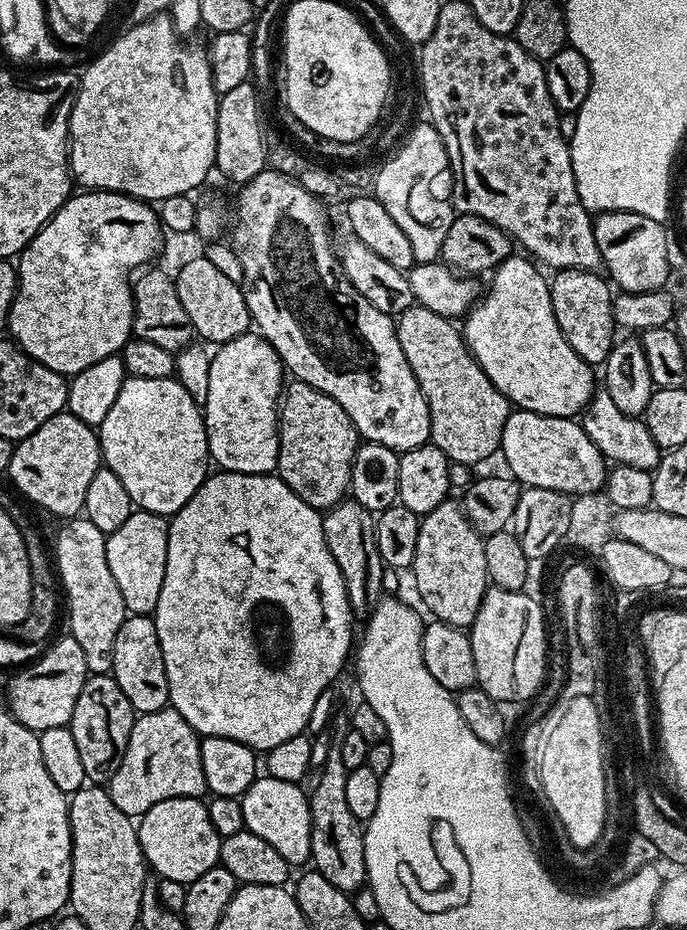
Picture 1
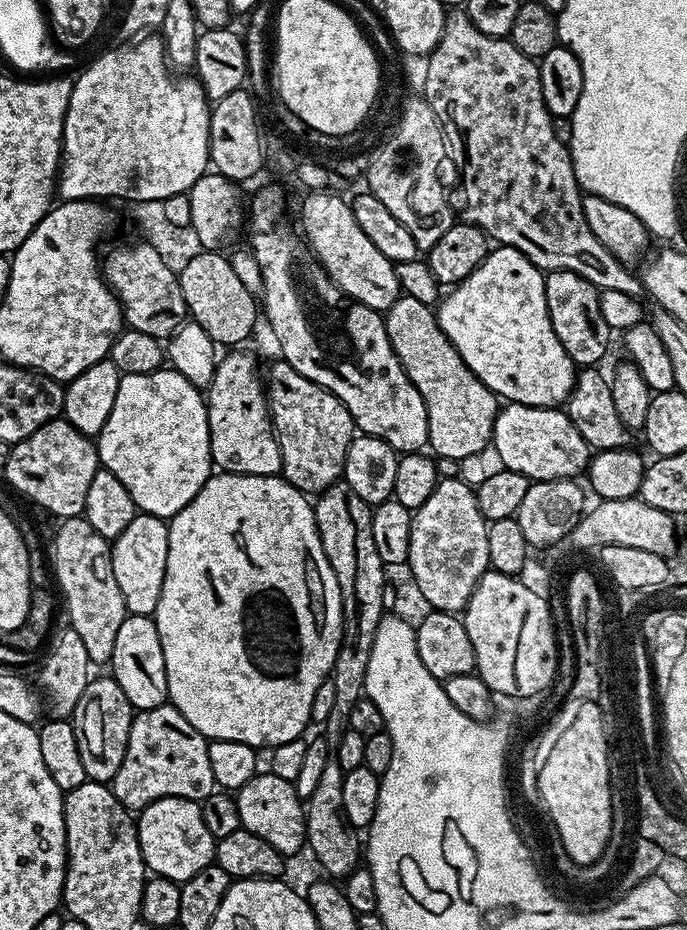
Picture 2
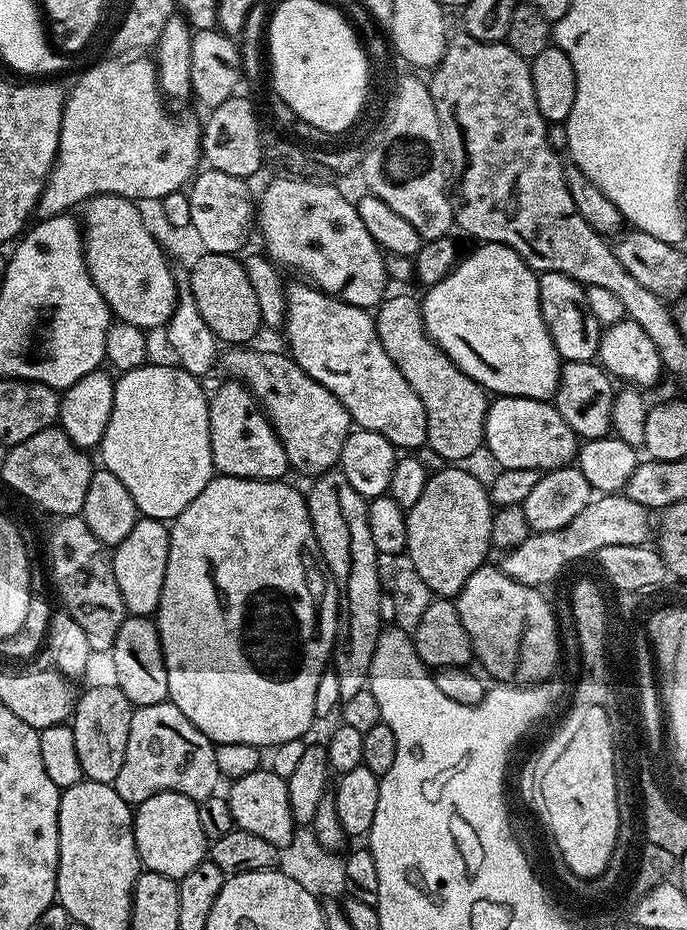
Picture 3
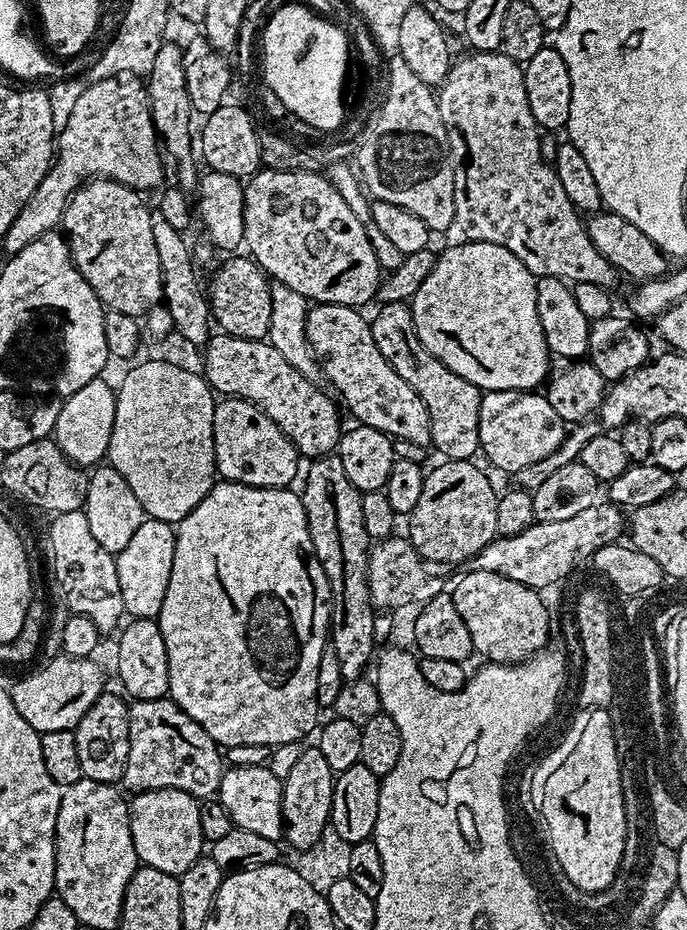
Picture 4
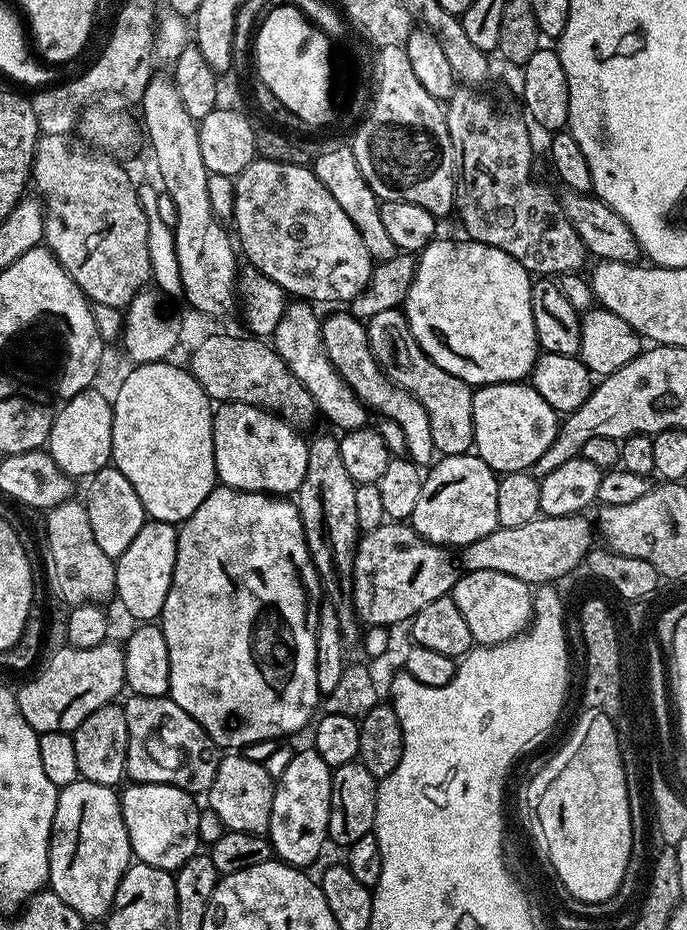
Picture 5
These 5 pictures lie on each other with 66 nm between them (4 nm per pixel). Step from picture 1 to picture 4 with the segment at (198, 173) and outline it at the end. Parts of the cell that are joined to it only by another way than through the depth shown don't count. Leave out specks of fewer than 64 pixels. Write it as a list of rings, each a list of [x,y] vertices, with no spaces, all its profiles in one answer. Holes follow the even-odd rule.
[[[136,78],[94,80],[87,86],[89,88],[84,88],[77,94],[76,101],[73,102],[72,109],[68,112],[68,117],[65,120],[63,117],[52,168],[46,174],[46,178],[42,178],[42,182],[38,182],[38,190],[34,190],[34,194],[30,194],[30,202],[26,202],[26,206],[22,206],[18,218],[14,218],[10,230],[6,230],[6,234],[2,238],[5,253],[8,256],[18,254],[18,250],[26,250],[26,246],[30,246],[30,242],[34,242],[34,238],[42,238],[42,234],[59,229],[68,200],[90,180],[100,177],[137,190],[156,187],[159,189],[165,183],[165,181],[163,182],[164,164],[160,161],[162,141],[157,135],[155,124],[151,118],[147,87]]]

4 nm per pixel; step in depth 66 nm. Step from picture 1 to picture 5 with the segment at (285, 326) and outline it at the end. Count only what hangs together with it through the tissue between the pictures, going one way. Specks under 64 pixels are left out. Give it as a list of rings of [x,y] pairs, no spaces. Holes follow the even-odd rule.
[[[351,311],[336,312],[333,316],[323,317],[320,324],[320,333],[328,351],[328,357],[342,374],[343,380],[354,390],[354,394],[364,404],[365,409],[381,412],[379,415],[386,420],[398,422],[402,426],[402,434],[406,434],[408,443],[408,456],[421,466],[433,463],[436,447],[434,438],[430,434],[430,418],[412,393],[400,388],[380,368],[379,362],[374,358],[368,341],[368,330],[363,320],[357,320]]]

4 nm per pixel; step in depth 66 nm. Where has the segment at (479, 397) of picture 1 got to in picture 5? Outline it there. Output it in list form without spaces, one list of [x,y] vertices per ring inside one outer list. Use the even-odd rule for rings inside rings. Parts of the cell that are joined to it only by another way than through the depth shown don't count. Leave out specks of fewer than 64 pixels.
[[[400,308],[381,310],[366,321],[366,327],[370,350],[382,371],[398,387],[406,389],[418,398],[418,402],[422,402],[430,418],[430,434],[434,438],[436,452],[440,456],[457,456],[463,452],[472,452],[476,442],[473,385],[467,384],[462,378],[454,378],[454,374],[446,374],[442,366],[435,364],[424,353],[410,330],[410,322]]]

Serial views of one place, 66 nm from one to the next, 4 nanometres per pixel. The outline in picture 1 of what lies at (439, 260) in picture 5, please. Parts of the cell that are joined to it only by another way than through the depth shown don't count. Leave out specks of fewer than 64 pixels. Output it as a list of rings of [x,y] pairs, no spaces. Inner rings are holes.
[[[513,254],[497,264],[488,293],[463,317],[462,335],[486,378],[517,409],[572,418],[592,401],[594,368],[574,354],[570,342],[558,330],[550,284],[539,270],[524,254]]]

